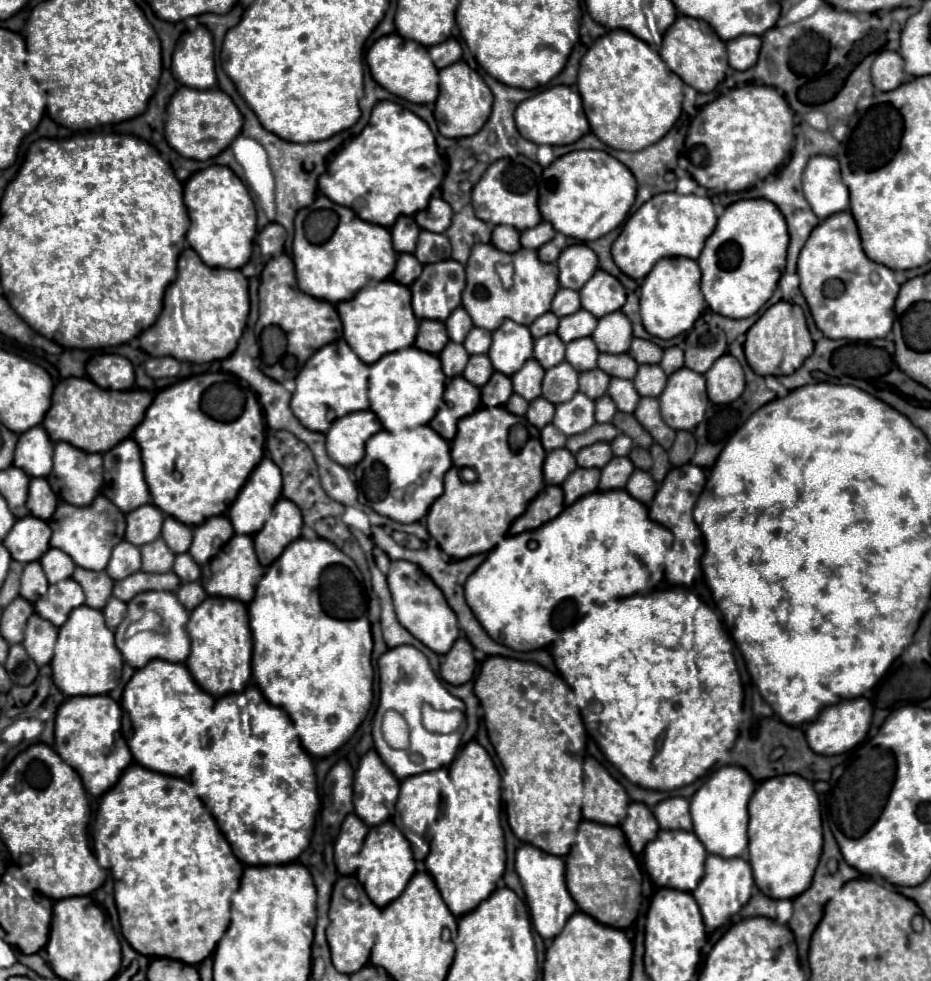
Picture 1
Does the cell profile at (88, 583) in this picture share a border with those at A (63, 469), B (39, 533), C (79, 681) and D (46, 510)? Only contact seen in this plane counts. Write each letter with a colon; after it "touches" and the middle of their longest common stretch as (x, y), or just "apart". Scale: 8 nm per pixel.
A: apart
B: apart
C: touches (92, 607)
D: apart

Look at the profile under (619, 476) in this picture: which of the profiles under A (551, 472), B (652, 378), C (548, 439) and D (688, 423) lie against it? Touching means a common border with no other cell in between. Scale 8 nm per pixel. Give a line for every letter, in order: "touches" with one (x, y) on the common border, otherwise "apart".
A: apart
B: apart
C: apart
D: apart

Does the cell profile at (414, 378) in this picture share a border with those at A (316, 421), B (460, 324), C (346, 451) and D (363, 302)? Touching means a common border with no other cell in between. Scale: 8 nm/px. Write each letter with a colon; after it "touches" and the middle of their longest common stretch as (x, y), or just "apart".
A: touches (367, 386)
B: apart
C: touches (376, 417)
D: touches (390, 352)

